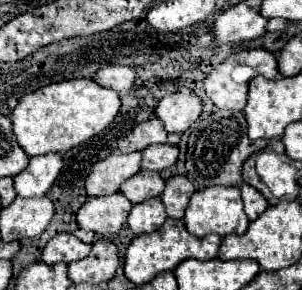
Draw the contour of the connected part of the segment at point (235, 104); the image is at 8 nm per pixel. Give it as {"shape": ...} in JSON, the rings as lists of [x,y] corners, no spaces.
{"shape":[[[252,49],[252,51],[240,51],[230,55],[224,63],[220,63],[214,71],[210,71],[204,77],[204,91],[212,99],[214,107],[218,109],[228,109],[228,111],[242,111],[246,107],[246,93],[248,93],[248,83],[254,77],[266,77],[266,79],[276,79],[278,77],[278,63],[276,57],[266,51],[266,49]]]}

